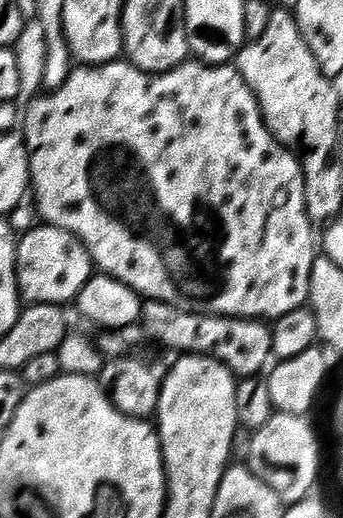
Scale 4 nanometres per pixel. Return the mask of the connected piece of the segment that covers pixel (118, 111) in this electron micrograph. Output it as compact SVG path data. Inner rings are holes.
M113 62L101 64L99 66L76 66L72 73L66 78L66 82L61 88L51 89L48 96L40 96L28 108L28 113L22 116L22 135L25 144L28 145L30 153L30 174L32 183L30 185L31 195L39 212L39 219L45 225L53 228L66 230L72 236L77 236L84 243L88 253L92 256L95 267L103 275L112 276L115 280L120 280L126 286L130 286L135 292L139 292L141 297L148 300L160 300L164 304L169 304L180 309L181 312L198 312L202 316L241 316L244 320L262 320L265 322L275 322L281 316L290 314L294 310L305 307L310 300L310 278L312 277L312 267L318 255L318 236L314 231L312 219L308 216L308 207L304 197L304 169L300 166L300 161L293 153L289 152L283 144L279 144L272 136L272 131L264 125L264 115L260 112L260 103L250 90L248 83L241 78L239 71L232 66L213 66L203 62L185 62L176 68L171 68L169 72L159 74L149 74L140 68L135 68L127 62Z

